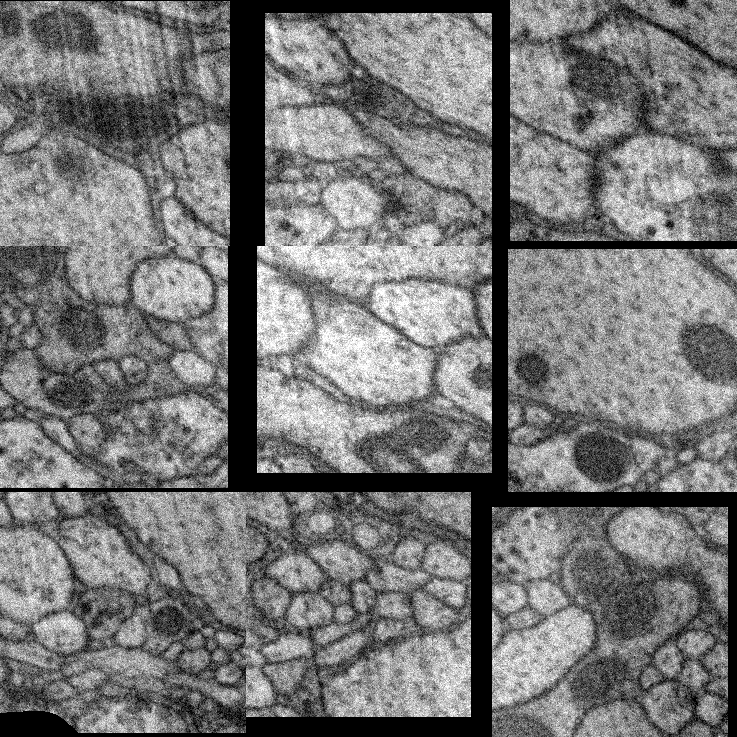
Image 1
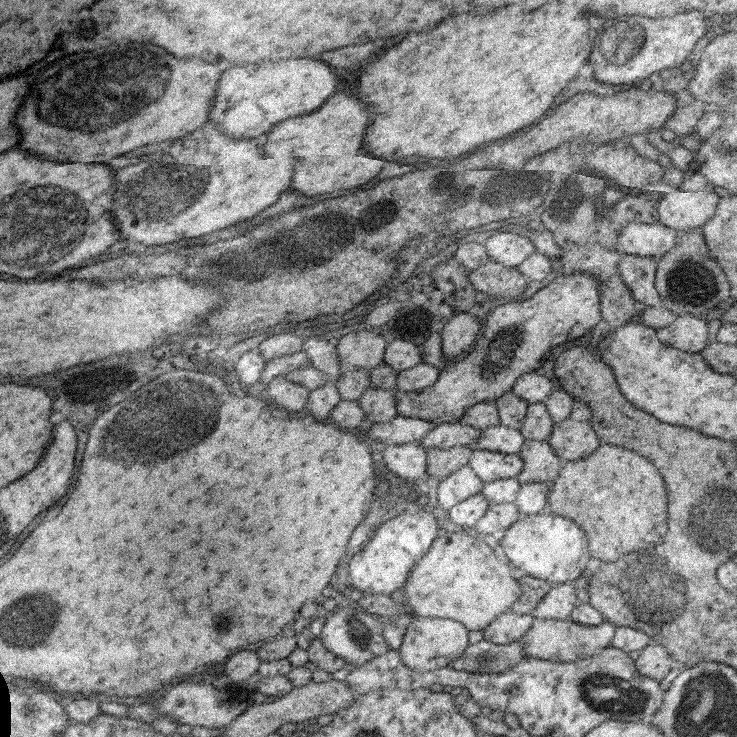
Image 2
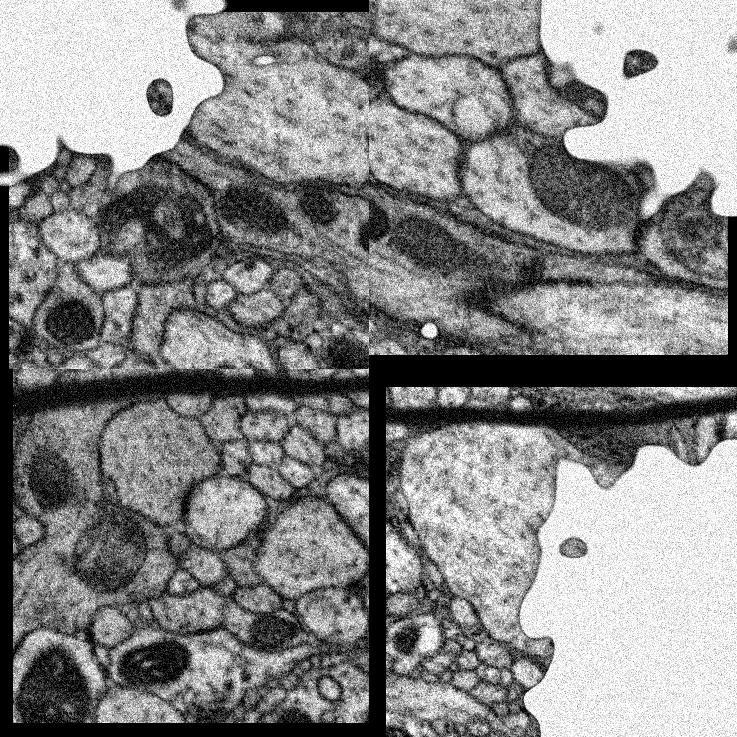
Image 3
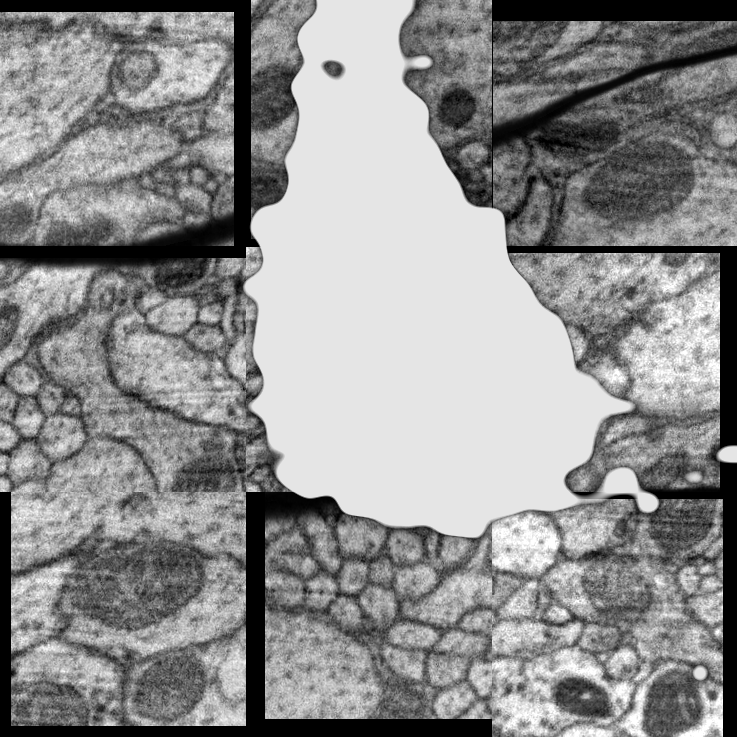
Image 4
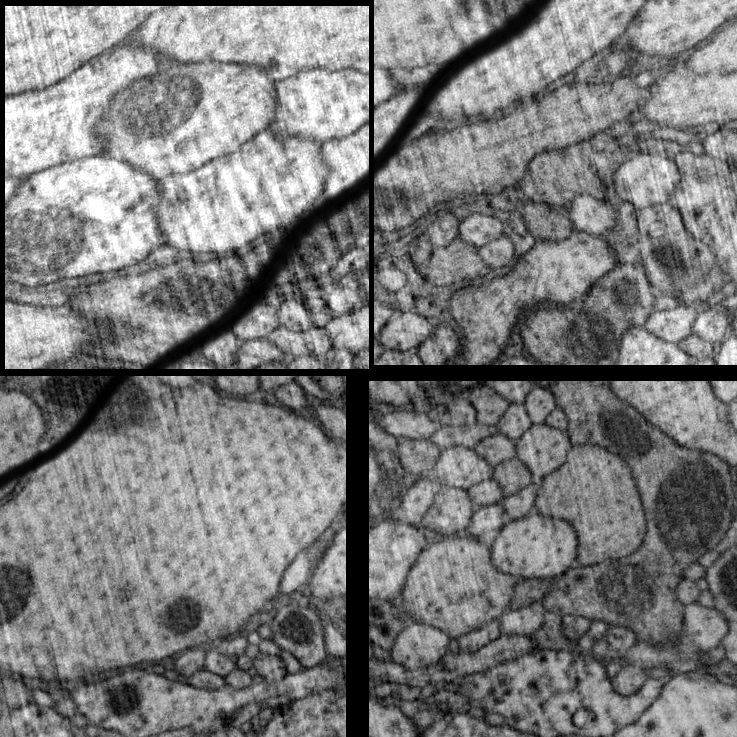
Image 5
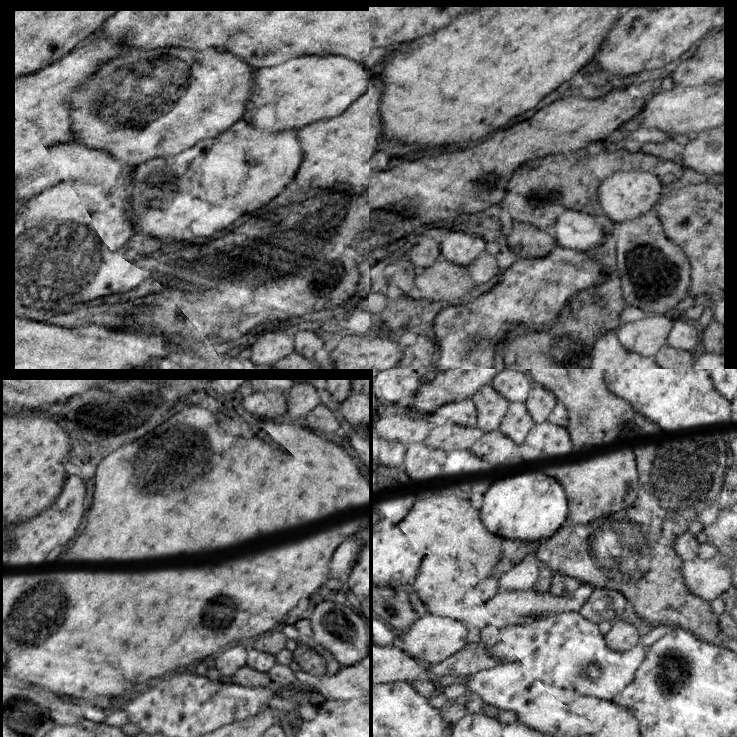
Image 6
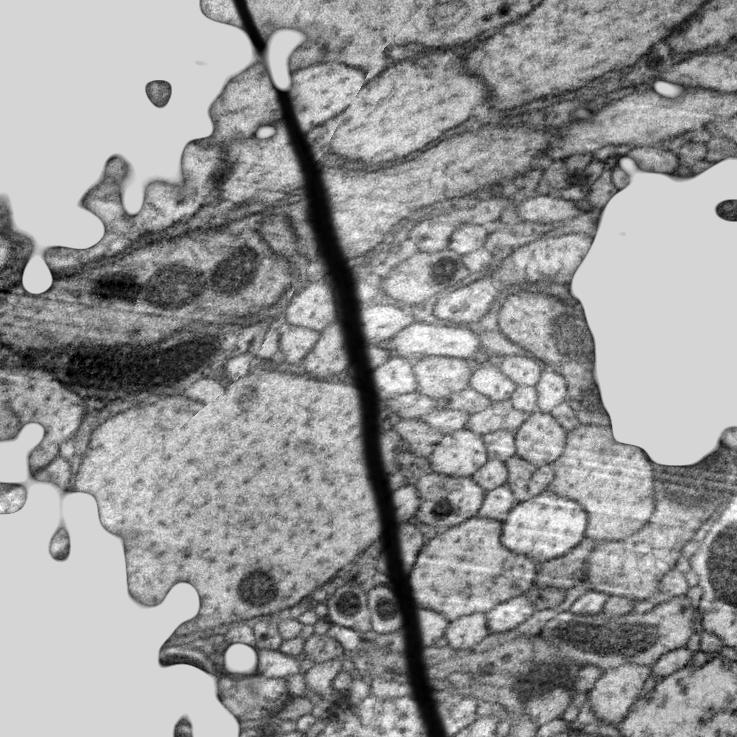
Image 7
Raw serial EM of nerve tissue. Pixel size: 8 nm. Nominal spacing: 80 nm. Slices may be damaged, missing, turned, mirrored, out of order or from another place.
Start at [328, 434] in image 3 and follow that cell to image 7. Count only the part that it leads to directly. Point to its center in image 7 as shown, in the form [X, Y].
[420, 440]

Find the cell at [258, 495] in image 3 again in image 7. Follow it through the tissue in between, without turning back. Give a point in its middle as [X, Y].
[541, 529]

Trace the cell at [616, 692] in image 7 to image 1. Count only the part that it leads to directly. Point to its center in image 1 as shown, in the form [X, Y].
[88, 432]

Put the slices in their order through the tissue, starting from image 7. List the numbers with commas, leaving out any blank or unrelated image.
7, 1, 5, 6, 4, 2, 3

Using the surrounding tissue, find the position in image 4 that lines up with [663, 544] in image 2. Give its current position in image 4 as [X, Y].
[632, 544]

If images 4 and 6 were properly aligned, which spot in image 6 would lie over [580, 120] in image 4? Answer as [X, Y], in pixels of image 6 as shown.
[109, 402]

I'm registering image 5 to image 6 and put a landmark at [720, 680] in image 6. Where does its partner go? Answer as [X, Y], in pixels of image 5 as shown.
[728, 719]

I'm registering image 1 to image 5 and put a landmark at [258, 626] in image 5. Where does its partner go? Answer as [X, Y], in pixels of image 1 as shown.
[204, 620]

